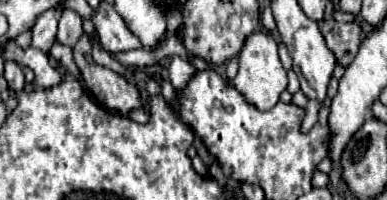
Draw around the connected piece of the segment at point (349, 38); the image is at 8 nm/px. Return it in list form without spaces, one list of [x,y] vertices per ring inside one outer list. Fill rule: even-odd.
[[[323,20],[321,32],[323,32],[323,38],[325,38],[329,50],[337,56],[337,62],[347,66],[359,50],[359,40],[361,40],[359,24],[357,22],[345,24],[345,22],[335,22],[335,20]]]

